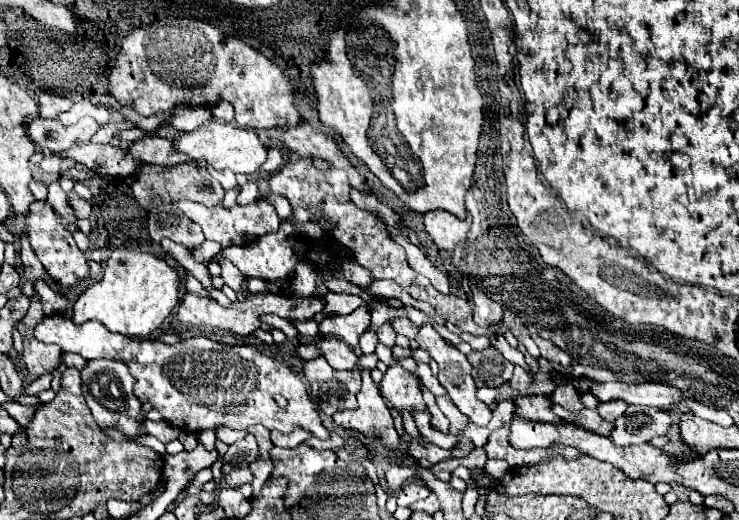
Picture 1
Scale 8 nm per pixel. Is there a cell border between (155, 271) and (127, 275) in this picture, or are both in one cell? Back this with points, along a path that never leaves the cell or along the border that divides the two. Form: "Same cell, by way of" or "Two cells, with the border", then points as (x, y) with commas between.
Same cell, by way of (141, 273)

